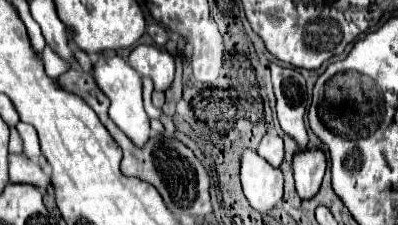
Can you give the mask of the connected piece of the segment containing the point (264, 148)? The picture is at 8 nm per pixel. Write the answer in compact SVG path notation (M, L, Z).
M267 132L257 148L257 154L265 158L271 166L279 168L283 162L283 140L275 132Z

